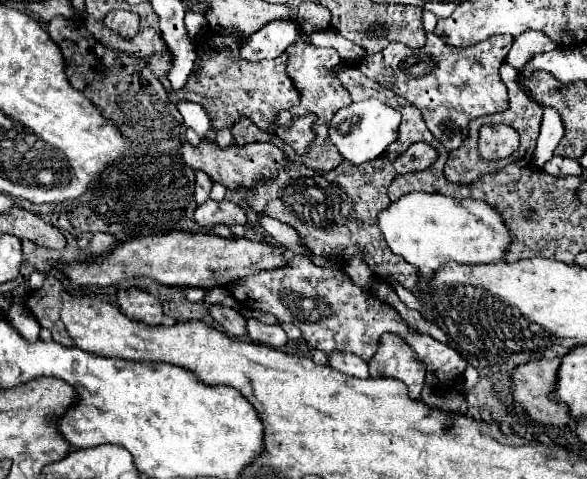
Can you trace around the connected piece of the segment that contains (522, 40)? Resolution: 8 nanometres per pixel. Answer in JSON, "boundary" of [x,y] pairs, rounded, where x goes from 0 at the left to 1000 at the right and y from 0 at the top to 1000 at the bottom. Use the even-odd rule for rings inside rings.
{"boundary":[[[896,65],[889,73],[882,73],[876,81],[876,94],[862,119],[862,132],[869,132],[872,140],[886,140],[889,132],[896,132],[896,123],[903,123],[903,115],[923,111],[923,106],[937,106],[944,102],[944,90],[934,90],[934,81],[917,69],[917,65]]]}

